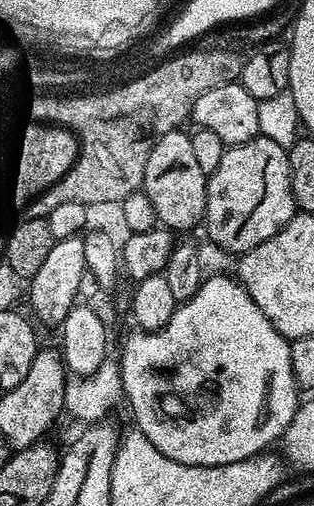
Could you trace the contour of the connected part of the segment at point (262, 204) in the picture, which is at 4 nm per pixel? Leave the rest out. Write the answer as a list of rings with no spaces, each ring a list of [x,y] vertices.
[[[262,137],[250,139],[247,143],[228,146],[221,157],[221,165],[207,176],[207,214],[205,228],[207,235],[223,251],[232,251],[235,257],[241,256],[249,249],[269,241],[297,213],[295,198],[291,192],[291,174],[287,160],[288,148],[277,145]]]

